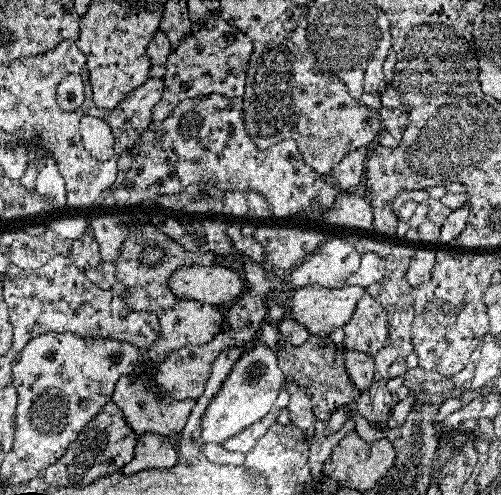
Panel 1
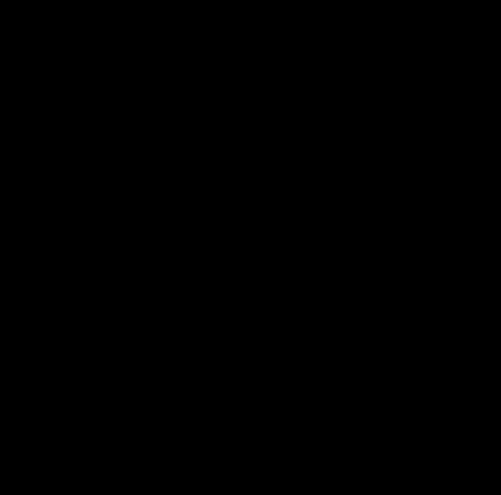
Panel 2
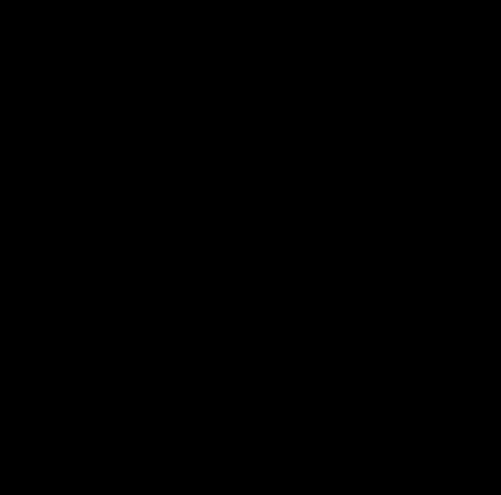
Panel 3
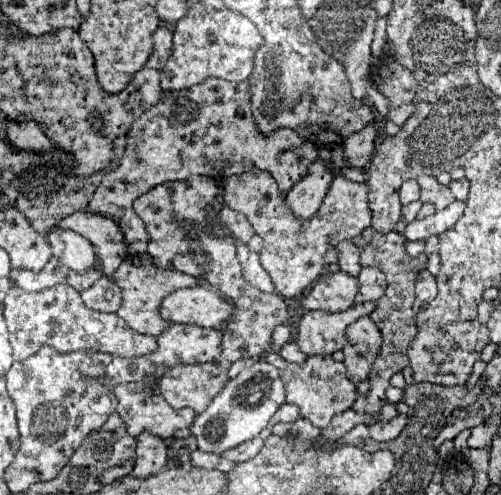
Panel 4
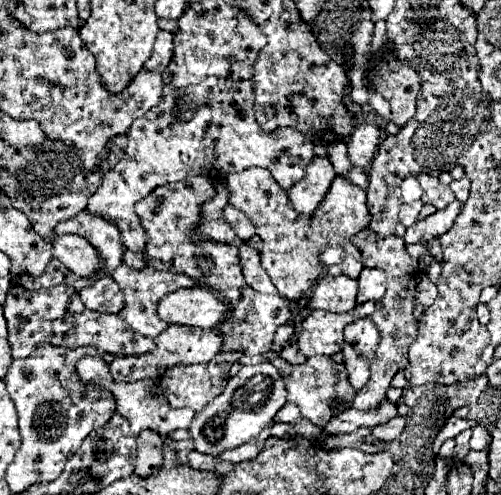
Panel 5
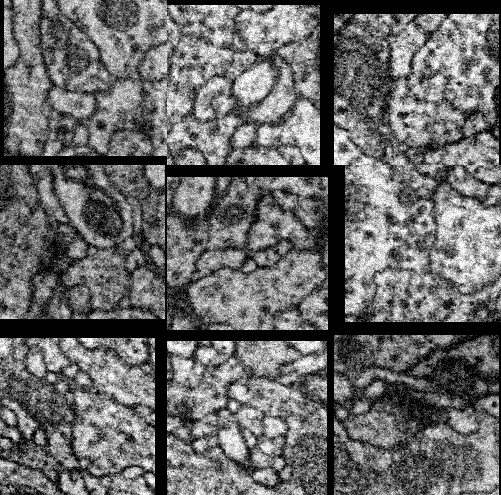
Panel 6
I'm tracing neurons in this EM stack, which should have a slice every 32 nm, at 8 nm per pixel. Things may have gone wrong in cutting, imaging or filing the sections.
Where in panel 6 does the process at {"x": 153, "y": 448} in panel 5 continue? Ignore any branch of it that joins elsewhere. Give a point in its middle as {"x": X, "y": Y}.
{"x": 81, "y": 106}

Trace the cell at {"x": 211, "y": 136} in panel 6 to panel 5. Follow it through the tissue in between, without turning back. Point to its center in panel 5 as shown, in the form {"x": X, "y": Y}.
{"x": 143, "y": 290}

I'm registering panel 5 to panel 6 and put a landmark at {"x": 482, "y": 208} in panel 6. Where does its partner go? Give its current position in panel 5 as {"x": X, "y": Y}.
{"x": 183, "y": 35}

